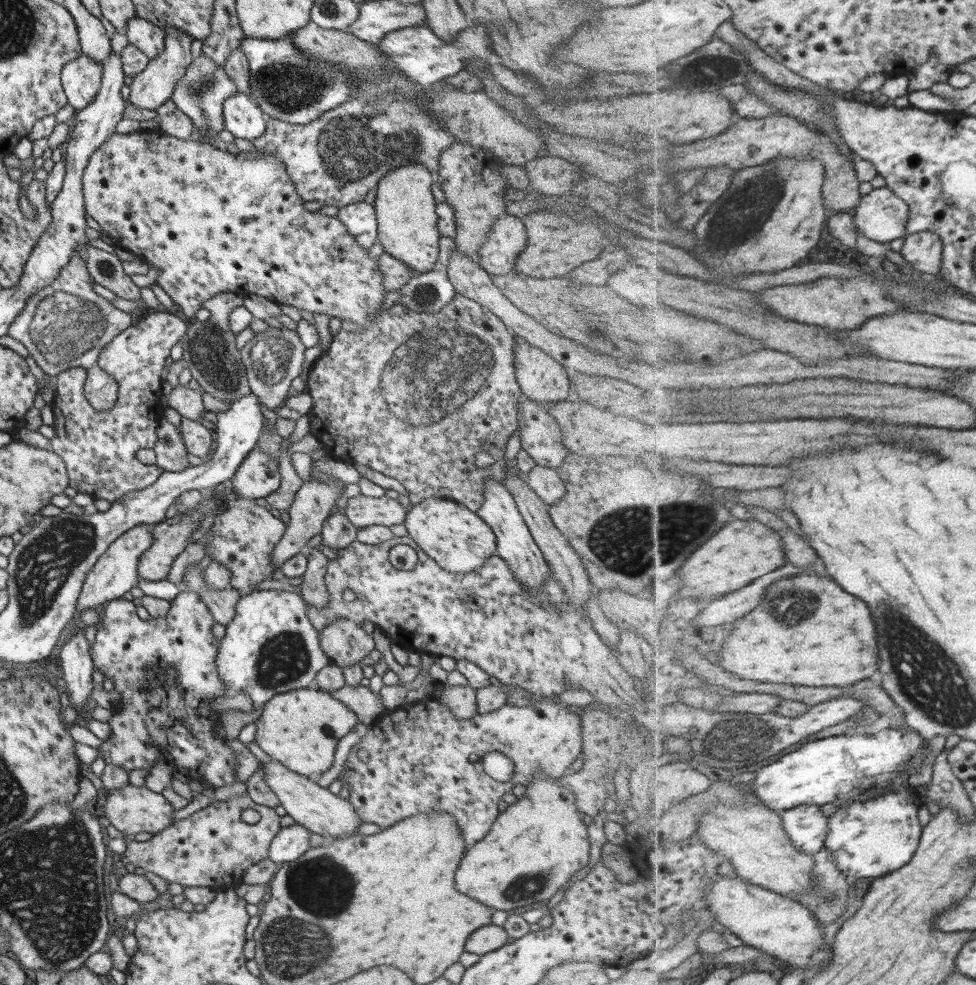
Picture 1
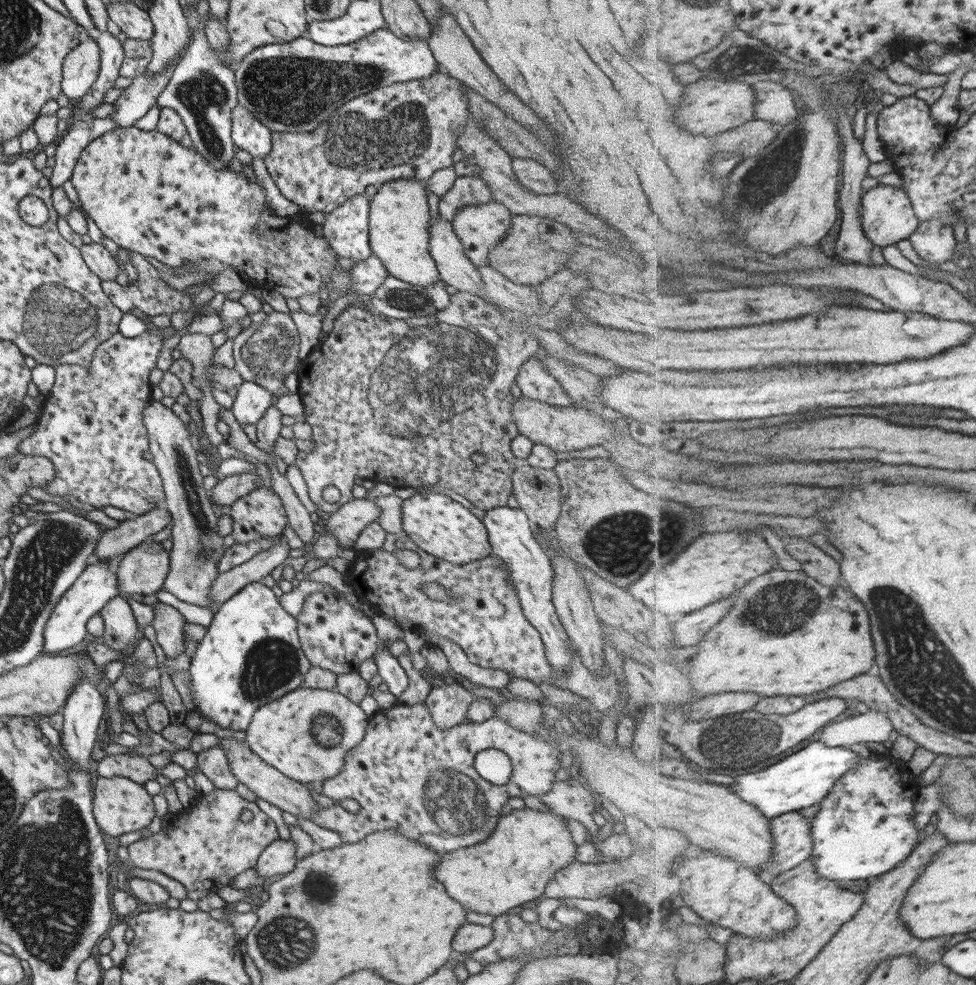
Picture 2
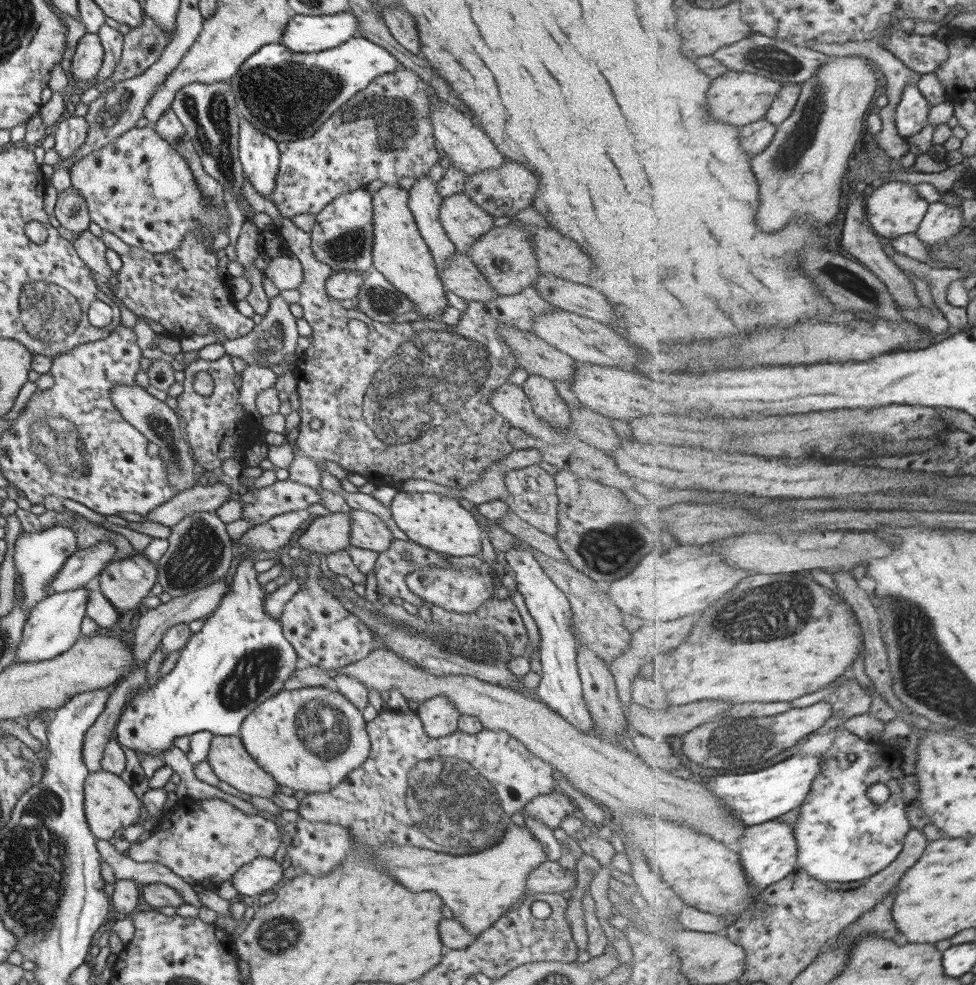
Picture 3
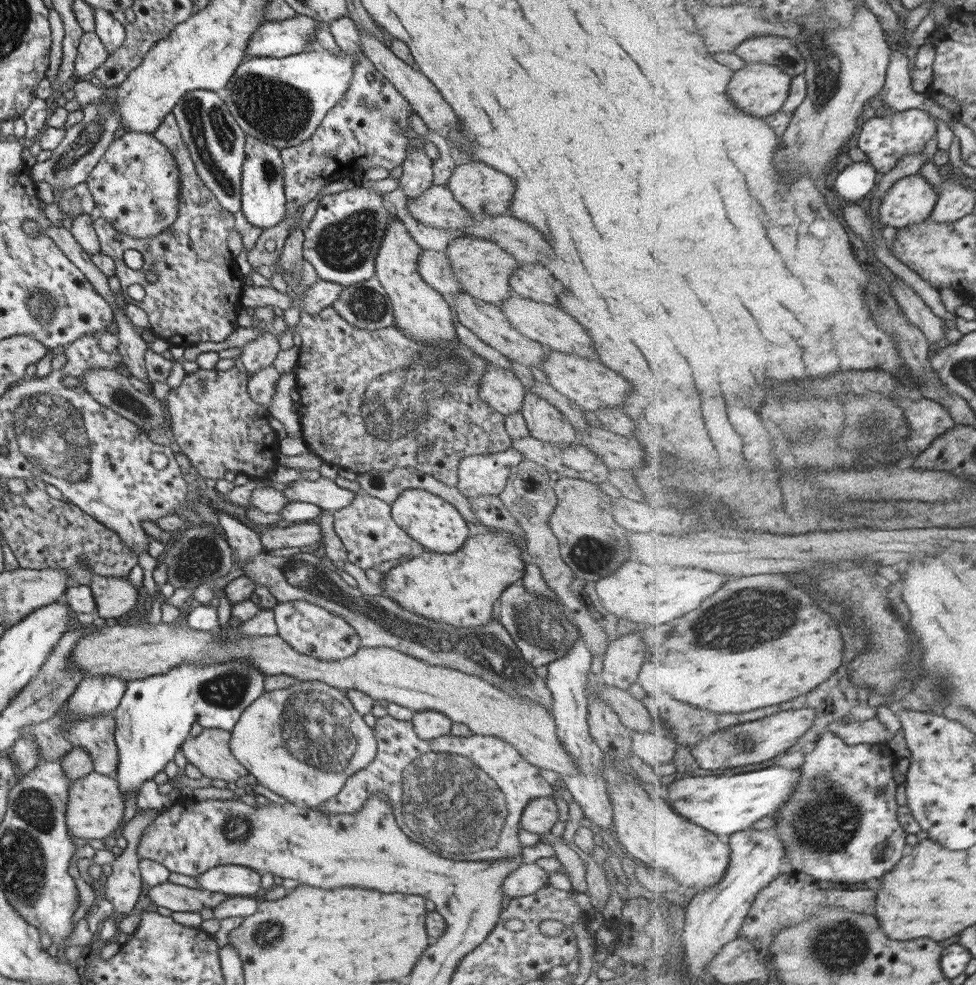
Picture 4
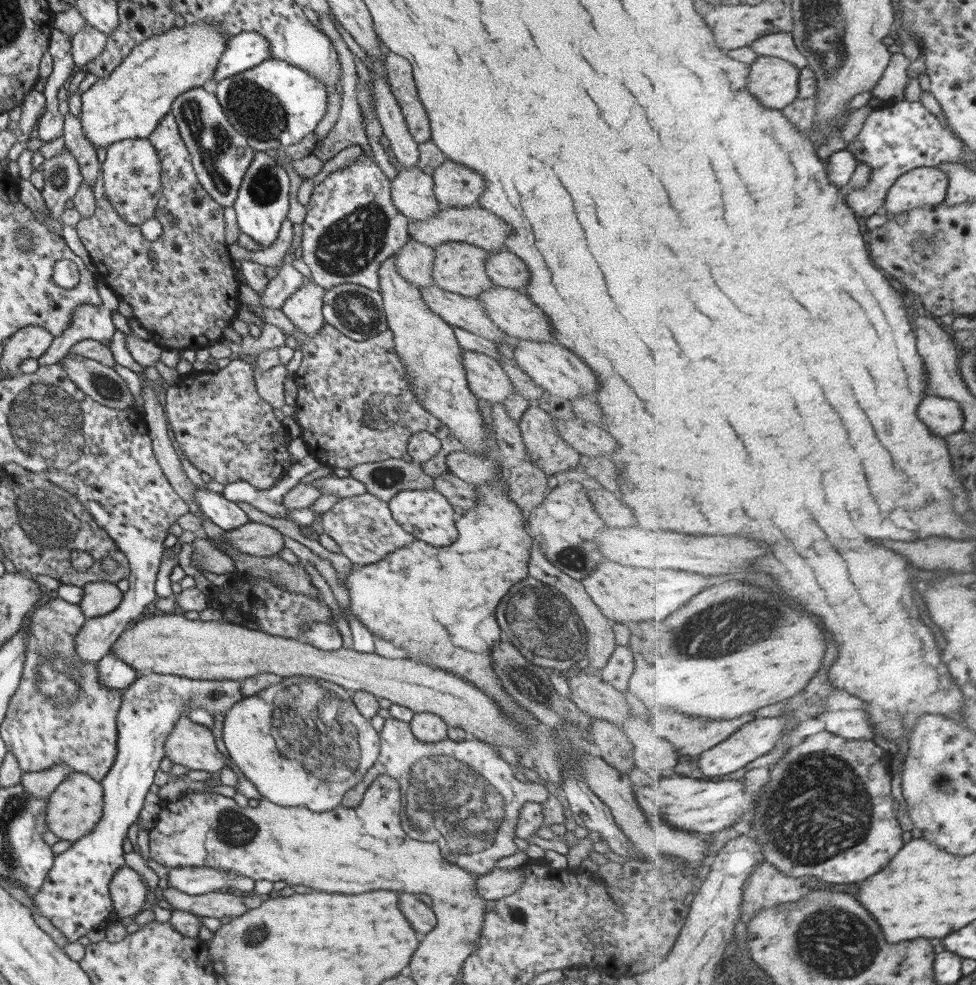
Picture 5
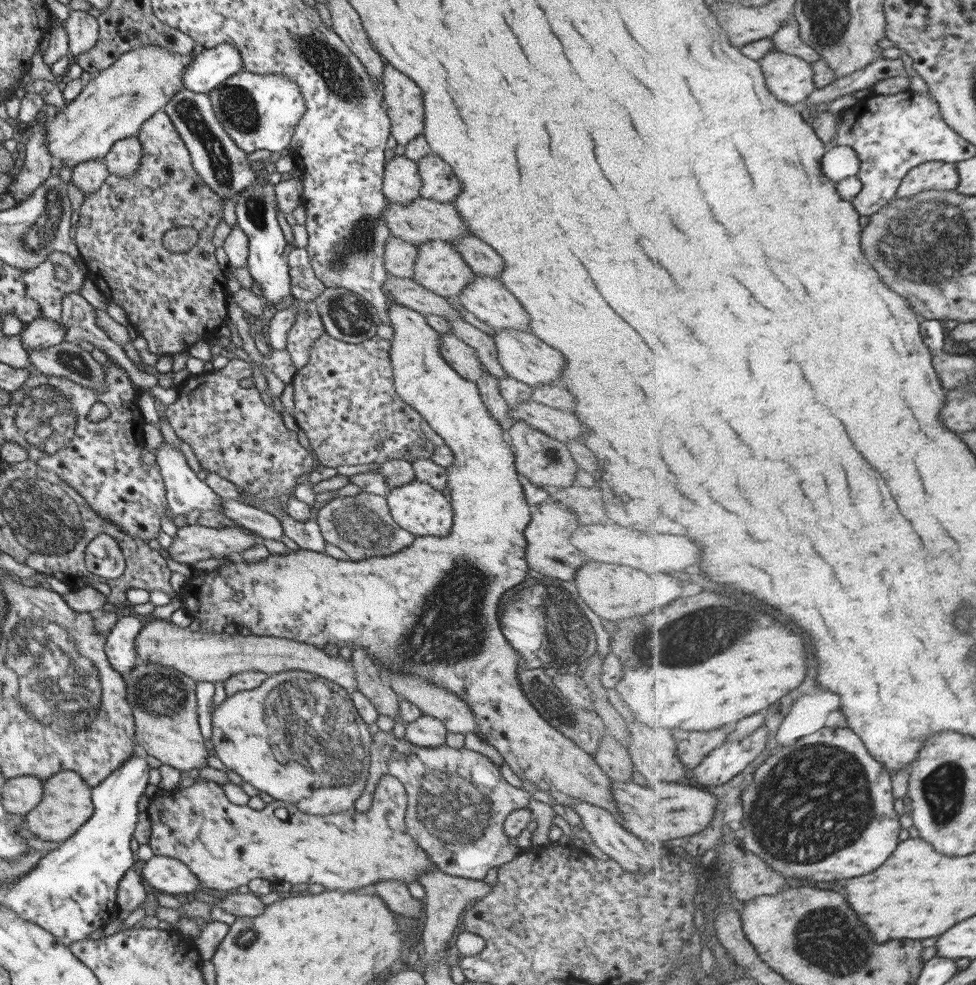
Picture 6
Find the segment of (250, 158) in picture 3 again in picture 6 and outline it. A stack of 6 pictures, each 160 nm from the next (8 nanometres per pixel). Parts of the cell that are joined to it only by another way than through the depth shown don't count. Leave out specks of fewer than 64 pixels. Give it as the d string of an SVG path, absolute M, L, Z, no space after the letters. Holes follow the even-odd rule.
M257 180L254 185L246 186L238 192L238 199L234 205L237 225L248 240L248 253L245 268L251 278L262 288L262 299L273 305L281 302L282 298L290 294L290 276L286 261L281 258L285 248L283 229L279 226L276 216L277 201L273 193L273 185L266 180Z

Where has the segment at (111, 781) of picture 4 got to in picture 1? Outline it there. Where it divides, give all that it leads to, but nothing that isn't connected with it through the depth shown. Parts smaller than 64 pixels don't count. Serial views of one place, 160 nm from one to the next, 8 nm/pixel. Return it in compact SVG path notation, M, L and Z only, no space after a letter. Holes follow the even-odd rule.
M127 783L121 788L113 788L107 791L101 810L103 810L104 818L109 821L110 826L113 826L124 836L132 837L140 832L155 835L171 826L171 815L173 815L174 809L161 796L161 793L151 792L144 785L138 787Z

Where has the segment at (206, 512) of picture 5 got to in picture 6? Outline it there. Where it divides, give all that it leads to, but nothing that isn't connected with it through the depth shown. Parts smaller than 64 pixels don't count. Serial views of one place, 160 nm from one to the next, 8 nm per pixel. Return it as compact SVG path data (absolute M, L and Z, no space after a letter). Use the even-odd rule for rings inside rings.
M164 442L156 448L153 455L155 456L155 464L159 466L159 476L162 477L164 482L170 520L173 520L173 517L178 514L187 514L191 510L199 510L200 513L203 510L220 512L220 496L217 496L204 481L197 479L196 474L187 466L185 458L180 451Z

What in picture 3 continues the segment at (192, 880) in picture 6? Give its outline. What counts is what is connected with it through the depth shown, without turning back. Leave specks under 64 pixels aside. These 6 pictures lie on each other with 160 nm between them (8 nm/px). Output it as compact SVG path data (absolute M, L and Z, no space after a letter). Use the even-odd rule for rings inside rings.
M263 857L239 867L229 880L238 894L249 897L274 890L283 877L281 866L273 858Z

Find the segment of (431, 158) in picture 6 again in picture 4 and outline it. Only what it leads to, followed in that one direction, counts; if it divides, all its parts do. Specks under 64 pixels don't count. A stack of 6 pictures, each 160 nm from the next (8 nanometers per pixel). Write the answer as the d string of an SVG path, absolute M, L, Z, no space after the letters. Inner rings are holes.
M475 160L455 166L445 187L471 215L487 216L509 214L508 203L512 200L516 188L515 181L511 177Z

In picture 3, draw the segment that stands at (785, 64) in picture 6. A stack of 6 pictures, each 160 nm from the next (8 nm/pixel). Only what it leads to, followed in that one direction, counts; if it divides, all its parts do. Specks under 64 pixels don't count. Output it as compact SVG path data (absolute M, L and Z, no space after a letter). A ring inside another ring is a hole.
M733 70L718 76L711 86L707 91L708 114L717 122L741 128L765 118L784 83L771 80L763 74Z

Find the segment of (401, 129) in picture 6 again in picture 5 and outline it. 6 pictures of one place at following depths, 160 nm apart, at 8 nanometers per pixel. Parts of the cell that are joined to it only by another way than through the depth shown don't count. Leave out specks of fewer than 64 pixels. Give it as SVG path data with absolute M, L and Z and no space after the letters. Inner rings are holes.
M385 52L384 71L412 139L417 143L430 140L430 126L418 99L409 61L394 52Z

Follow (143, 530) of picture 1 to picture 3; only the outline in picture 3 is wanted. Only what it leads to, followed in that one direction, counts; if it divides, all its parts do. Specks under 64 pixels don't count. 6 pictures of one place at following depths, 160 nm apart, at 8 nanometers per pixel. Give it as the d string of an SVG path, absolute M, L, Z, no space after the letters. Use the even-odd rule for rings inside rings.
M81 587L75 590L50 594L37 603L29 611L29 616L23 625L21 640L19 641L13 663L49 660L65 652L79 638L80 624L85 616L89 593L89 588Z

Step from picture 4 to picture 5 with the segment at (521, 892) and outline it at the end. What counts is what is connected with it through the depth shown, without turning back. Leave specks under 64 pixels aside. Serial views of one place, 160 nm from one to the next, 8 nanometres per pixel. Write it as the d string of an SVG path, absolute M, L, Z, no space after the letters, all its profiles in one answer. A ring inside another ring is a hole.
M491 870L488 874L475 878L476 893L485 900L498 900L514 894L524 884L521 872L511 870Z

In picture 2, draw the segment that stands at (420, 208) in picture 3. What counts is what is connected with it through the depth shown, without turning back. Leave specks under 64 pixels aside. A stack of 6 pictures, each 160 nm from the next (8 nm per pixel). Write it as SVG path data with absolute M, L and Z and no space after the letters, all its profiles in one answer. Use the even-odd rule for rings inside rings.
M444 218L428 222L430 239L428 251L438 272L438 280L449 284L456 291L467 292L484 298L482 278L478 268L465 256L463 245Z

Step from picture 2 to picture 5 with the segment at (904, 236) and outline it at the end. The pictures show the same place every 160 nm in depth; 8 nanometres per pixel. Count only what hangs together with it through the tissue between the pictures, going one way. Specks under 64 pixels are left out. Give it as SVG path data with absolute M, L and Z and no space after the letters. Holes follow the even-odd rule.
M938 166L912 169L898 178L886 196L888 215L909 212L914 208L941 204L947 198L949 179Z

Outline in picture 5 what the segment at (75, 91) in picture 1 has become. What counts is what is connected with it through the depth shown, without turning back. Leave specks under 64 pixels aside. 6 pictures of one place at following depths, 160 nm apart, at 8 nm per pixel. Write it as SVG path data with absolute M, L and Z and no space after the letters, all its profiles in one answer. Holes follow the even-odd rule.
M84 24L79 32L70 36L72 61L76 69L82 69L104 49L106 37L88 24Z

